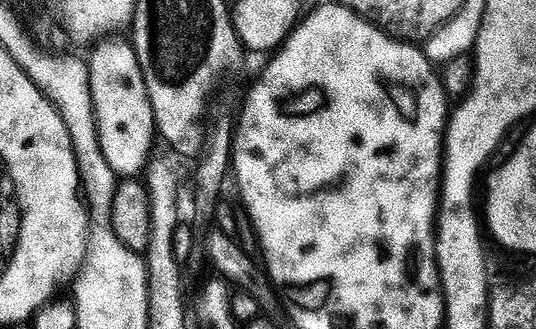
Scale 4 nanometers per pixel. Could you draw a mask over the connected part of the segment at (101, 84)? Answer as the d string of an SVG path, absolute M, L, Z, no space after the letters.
M113 38L98 41L88 59L98 141L101 142L105 160L115 174L121 178L135 178L146 169L149 162L147 154L157 134L155 115L134 45L125 40L109 39Z

